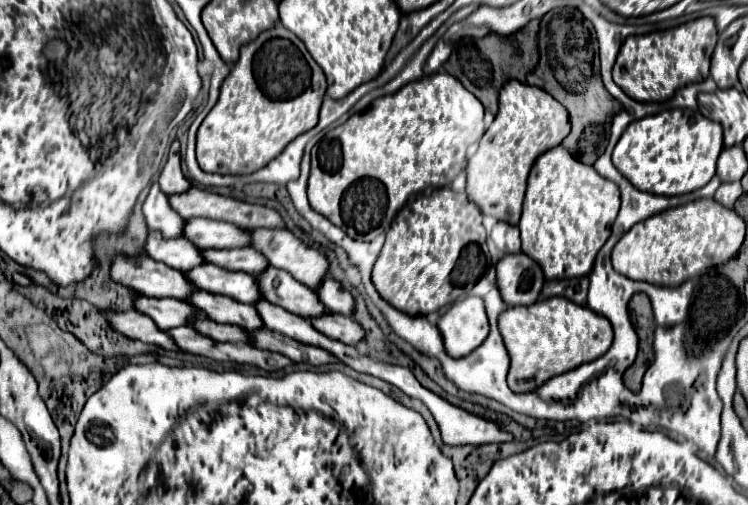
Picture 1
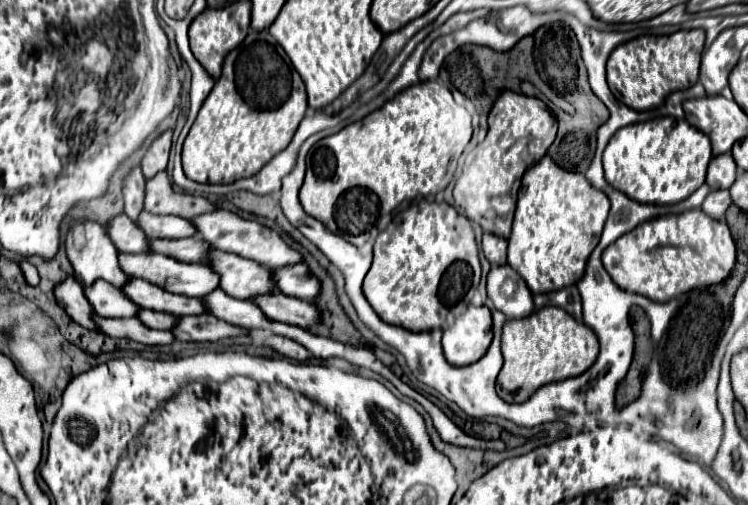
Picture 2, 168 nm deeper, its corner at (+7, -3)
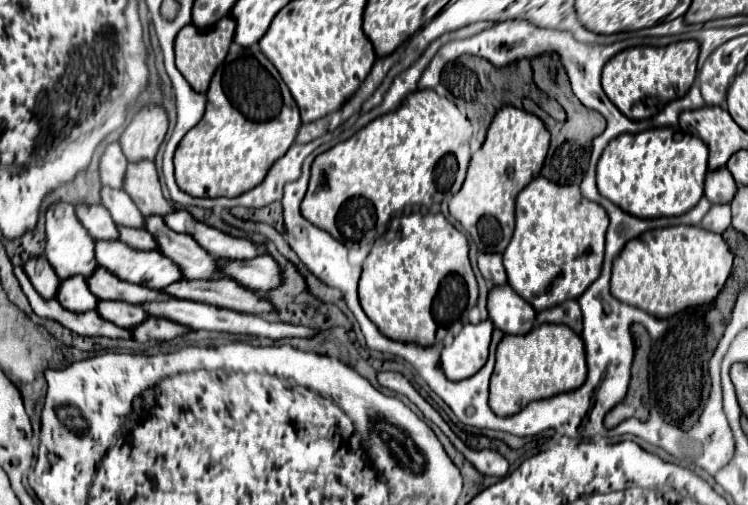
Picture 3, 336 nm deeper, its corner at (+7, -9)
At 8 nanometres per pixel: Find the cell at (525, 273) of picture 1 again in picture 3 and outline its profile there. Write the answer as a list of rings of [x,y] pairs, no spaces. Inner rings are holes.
[[[509,284],[491,288],[487,300],[489,320],[503,334],[527,334],[535,324],[535,310]]]

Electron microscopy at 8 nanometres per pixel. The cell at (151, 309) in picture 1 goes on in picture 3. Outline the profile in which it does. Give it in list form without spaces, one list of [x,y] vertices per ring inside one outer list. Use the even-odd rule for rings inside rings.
[[[69,276],[61,280],[61,288],[57,288],[57,302],[71,312],[87,312],[97,308],[97,298],[87,288],[85,276]]]

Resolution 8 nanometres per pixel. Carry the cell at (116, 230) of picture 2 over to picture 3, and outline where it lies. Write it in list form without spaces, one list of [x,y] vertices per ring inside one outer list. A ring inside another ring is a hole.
[[[75,204],[77,220],[81,220],[83,228],[89,230],[93,238],[101,240],[117,240],[117,226],[113,224],[109,212],[103,206],[91,206],[91,204]]]

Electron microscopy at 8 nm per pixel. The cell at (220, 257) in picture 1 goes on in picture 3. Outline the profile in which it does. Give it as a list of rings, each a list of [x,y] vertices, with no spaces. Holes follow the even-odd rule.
[[[119,228],[119,240],[137,250],[157,250],[157,242],[143,228]]]

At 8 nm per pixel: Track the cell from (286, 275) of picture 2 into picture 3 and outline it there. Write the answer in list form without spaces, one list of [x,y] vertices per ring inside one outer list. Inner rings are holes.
[[[257,256],[253,260],[223,260],[221,268],[225,268],[225,272],[229,272],[229,278],[237,280],[243,288],[267,292],[281,284],[281,268],[277,266],[277,262],[271,256]]]

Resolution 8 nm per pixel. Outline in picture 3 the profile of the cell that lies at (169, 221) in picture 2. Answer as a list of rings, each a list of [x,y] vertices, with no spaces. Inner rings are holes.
[[[101,186],[101,206],[105,206],[115,224],[143,228],[143,214],[123,190]]]

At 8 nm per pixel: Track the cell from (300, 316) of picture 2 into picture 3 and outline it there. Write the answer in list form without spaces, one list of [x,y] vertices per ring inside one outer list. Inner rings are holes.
[[[177,280],[177,284],[169,284],[169,288],[163,288],[161,292],[169,294],[171,298],[197,300],[237,312],[273,314],[273,306],[267,300],[259,298],[253,290],[243,288],[235,280]]]

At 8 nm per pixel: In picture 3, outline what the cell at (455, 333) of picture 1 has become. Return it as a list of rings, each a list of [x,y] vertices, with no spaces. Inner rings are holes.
[[[489,320],[479,324],[465,324],[453,342],[443,348],[441,366],[449,380],[465,380],[487,362],[491,332],[493,324]]]

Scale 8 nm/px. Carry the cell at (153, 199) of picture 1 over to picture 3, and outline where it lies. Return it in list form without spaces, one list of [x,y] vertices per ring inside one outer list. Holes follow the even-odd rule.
[[[109,142],[99,158],[99,178],[111,188],[121,188],[127,168],[127,158],[117,142]]]

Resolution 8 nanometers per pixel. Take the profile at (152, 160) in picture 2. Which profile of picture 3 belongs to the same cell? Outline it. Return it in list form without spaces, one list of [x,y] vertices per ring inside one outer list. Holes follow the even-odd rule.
[[[157,104],[141,106],[119,136],[127,160],[153,160],[167,132],[167,114]]]

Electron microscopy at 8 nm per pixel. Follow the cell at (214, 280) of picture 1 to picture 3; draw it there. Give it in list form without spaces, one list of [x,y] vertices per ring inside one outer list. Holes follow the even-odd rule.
[[[95,240],[95,260],[99,266],[107,268],[111,274],[119,276],[121,280],[131,284],[145,284],[147,288],[161,290],[183,278],[177,264],[173,264],[173,260],[165,258],[161,252],[141,252],[141,250],[129,248],[121,240]]]

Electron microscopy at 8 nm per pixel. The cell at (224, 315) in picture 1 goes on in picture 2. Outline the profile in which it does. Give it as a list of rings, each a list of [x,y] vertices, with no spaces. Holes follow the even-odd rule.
[[[133,278],[129,284],[123,286],[123,290],[141,308],[161,310],[161,312],[169,312],[175,316],[205,314],[205,302],[201,298],[171,294],[171,292],[161,290],[159,286],[153,286],[151,282],[145,282],[141,278]]]

